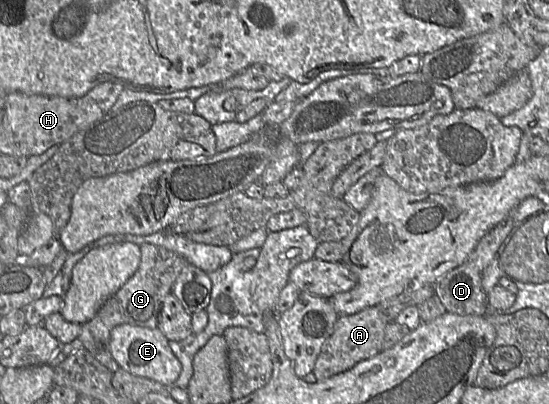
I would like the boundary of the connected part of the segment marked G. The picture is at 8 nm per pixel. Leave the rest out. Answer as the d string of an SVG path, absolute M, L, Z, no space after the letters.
M144 243L140 245L140 250L141 261L137 271L103 304L91 320L82 325L78 337L83 348L112 372L121 369L111 354L112 329L121 324L156 328L164 299L171 294L177 277L188 264L185 258L161 246Z

